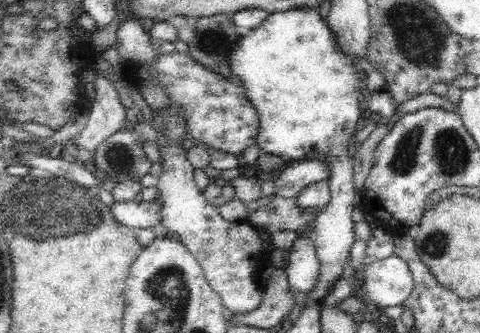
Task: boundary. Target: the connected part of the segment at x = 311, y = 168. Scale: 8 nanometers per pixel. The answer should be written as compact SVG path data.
M320 159L295 161L281 168L275 175L275 193L284 198L294 198L306 184L326 180L328 169Z

